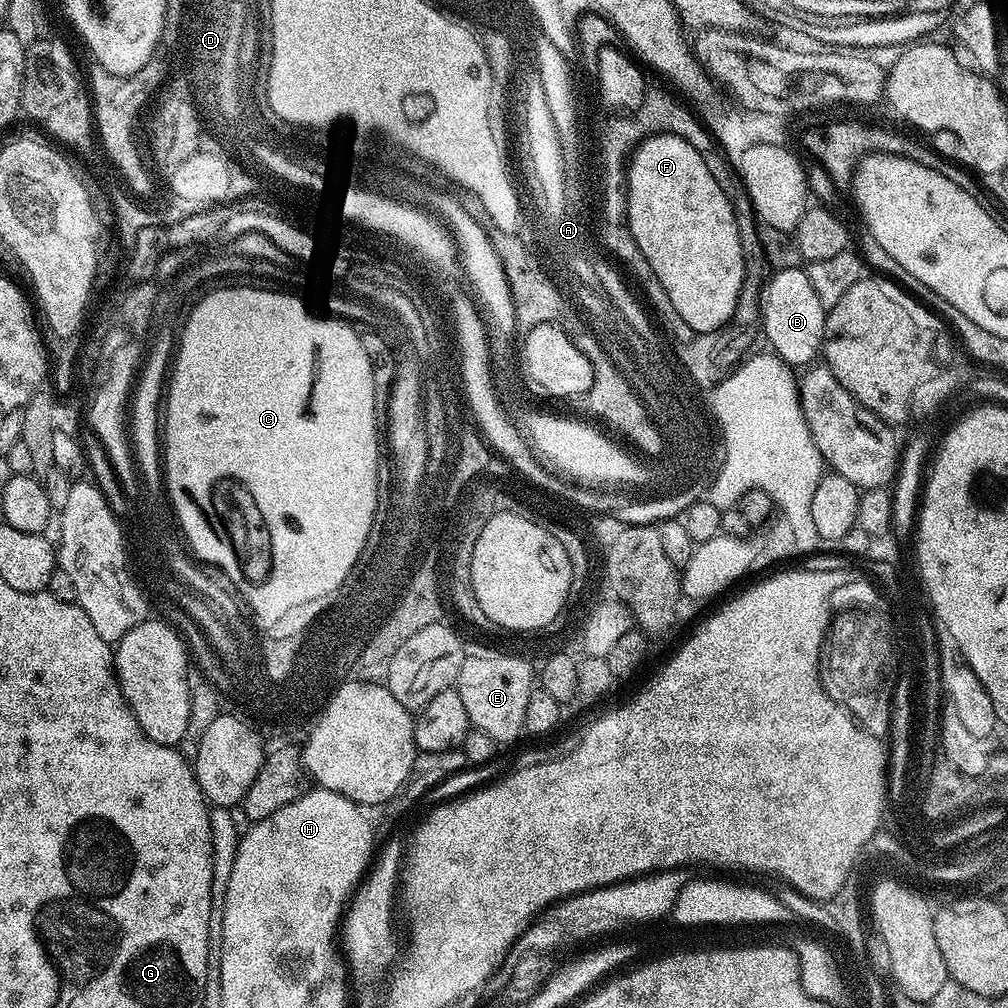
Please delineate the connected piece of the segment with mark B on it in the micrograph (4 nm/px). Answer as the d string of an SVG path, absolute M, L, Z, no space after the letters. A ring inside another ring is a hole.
M784 268L771 273L771 280L763 290L761 302L762 336L768 339L767 346L779 356L785 364L808 366L812 360L821 355L822 345L826 339L824 334L824 318L826 309L818 302L818 294L814 294L814 286L810 286L807 271L801 268Z

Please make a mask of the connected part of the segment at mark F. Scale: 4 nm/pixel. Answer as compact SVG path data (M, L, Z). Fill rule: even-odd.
M651 136L648 140L644 140L641 144L636 145L630 159L627 161L626 207L626 227L628 232L633 236L634 242L638 244L638 248L642 250L642 254L645 255L646 261L650 264L650 270L657 276L662 290L665 291L664 300L667 303L672 303L672 308L680 315L681 322L686 327L693 328L692 332L696 334L714 332L723 328L731 320L735 312L735 306L738 304L739 291L742 290L742 245L739 242L738 225L735 222L731 202L727 194L723 192L722 186L718 186L718 182L714 182L714 174L710 174L710 170L706 170L706 162L702 162L702 154L698 154L698 150L694 150L694 146L690 146L690 142L686 142L677 136Z

